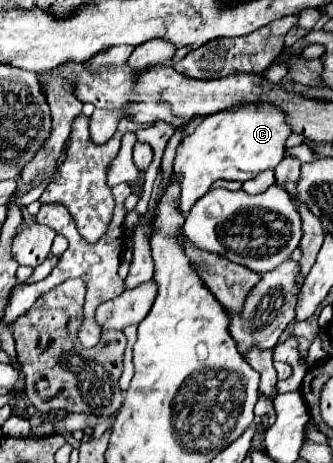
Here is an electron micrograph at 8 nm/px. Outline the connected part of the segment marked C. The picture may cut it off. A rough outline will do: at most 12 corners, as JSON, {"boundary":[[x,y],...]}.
{"boundary":[[272,103],[204,117],[180,143],[180,209],[216,179],[274,169],[292,135]]}

